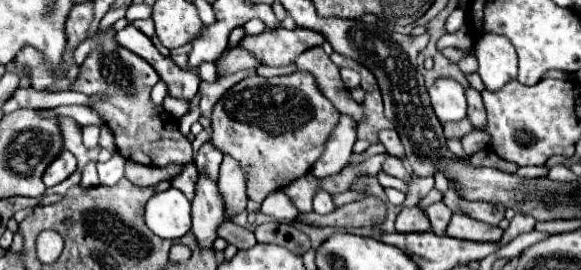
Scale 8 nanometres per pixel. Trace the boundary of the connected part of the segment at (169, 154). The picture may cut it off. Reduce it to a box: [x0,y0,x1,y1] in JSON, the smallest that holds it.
[69,34,193,166]

